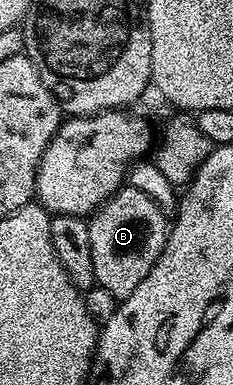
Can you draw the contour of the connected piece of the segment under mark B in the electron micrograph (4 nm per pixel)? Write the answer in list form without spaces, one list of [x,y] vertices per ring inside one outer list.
[[[125,184],[93,211],[88,223],[94,283],[98,287],[101,285],[113,300],[131,296],[131,292],[139,288],[143,276],[155,268],[155,260],[159,260],[163,252],[167,233],[166,211],[157,206],[147,192],[139,192],[139,188]]]

